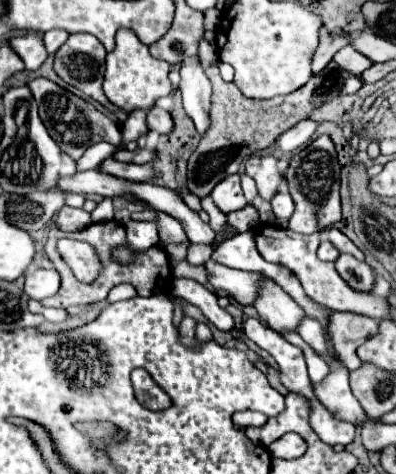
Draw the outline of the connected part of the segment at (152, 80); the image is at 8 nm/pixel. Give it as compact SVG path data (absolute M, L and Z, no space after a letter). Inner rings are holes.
M119 29L117 33L117 47L107 55L107 73L103 81L103 91L107 99L123 109L125 113L131 113L135 109L151 109L157 99L171 93L171 81L169 81L171 65L167 61L155 59L147 45L143 45L133 31Z

